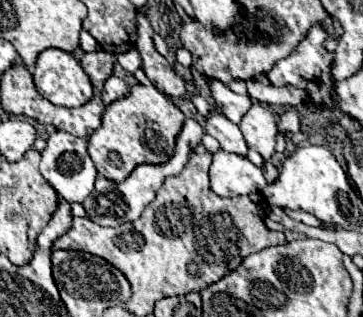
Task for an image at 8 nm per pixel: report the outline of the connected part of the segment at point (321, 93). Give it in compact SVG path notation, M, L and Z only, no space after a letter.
M321 25L311 27L311 31L307 33L307 37L299 43L299 47L287 57L281 59L269 73L269 81L273 85L295 85L301 87L305 91L309 91L309 103L315 105L317 109L335 109L335 103L331 99L331 91L333 91L333 81L331 81L331 63L333 63L333 53L325 51L323 41L327 39L327 33Z

